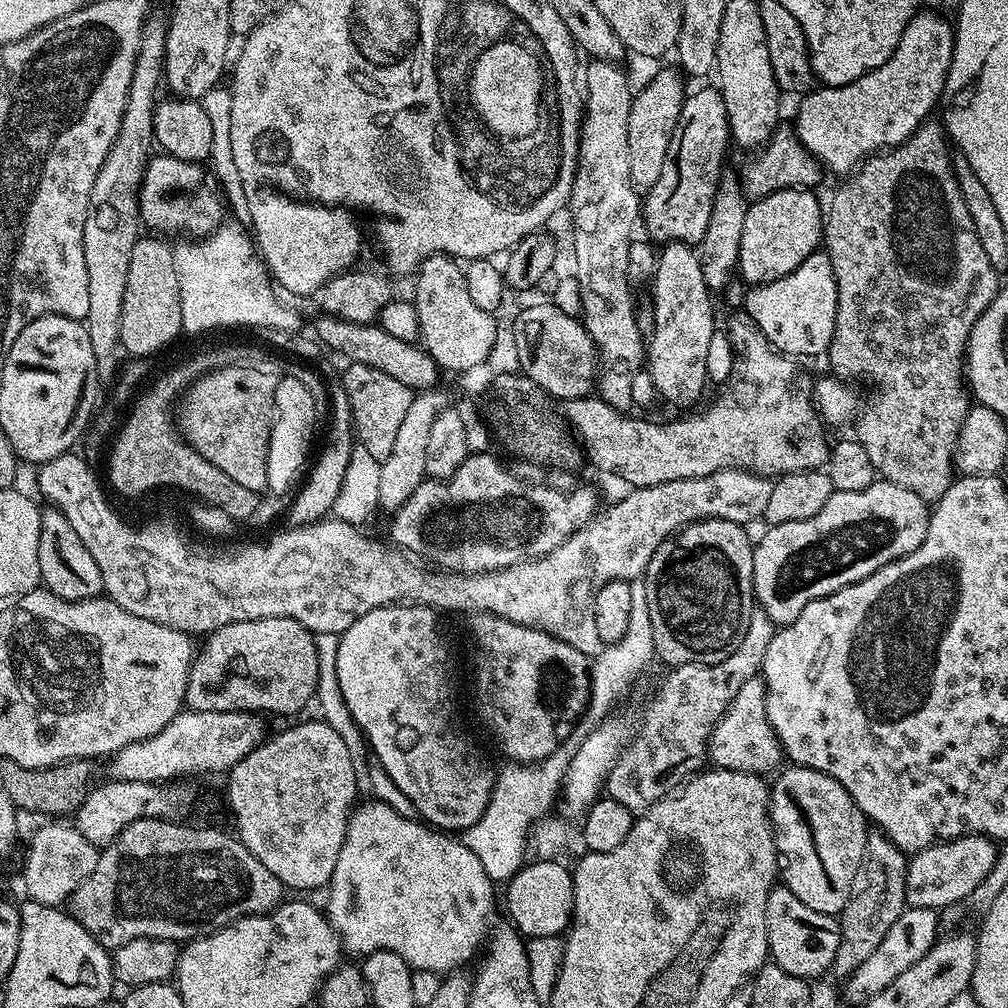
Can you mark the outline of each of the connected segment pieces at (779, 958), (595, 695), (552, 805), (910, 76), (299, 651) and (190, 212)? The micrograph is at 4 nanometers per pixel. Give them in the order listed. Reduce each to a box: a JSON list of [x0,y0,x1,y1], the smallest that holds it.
[[766,884,840,981],[587,578,654,722],[462,750,568,882],[794,10,956,178],[186,618,318,716],[139,154,225,238]]

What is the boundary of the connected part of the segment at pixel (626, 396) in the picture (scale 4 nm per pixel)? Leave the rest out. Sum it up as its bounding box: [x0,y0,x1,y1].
[567,60,646,412]

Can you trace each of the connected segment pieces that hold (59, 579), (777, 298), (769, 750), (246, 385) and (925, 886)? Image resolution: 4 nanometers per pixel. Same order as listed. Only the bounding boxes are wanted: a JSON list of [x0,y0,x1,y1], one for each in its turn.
[[38,508,103,601],[742,251,838,358],[707,675,782,774],[178,368,274,494],[905,836,998,910]]

